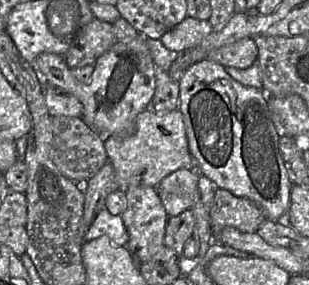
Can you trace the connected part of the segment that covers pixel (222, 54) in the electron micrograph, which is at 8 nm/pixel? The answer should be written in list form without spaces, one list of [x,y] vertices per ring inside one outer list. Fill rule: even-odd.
[[[243,38],[237,42],[211,51],[204,60],[216,62],[224,67],[246,69],[258,59],[258,49],[252,38]]]

